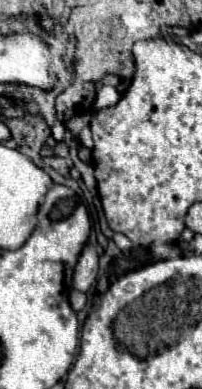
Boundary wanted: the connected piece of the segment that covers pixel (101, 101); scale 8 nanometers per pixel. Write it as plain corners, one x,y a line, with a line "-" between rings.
104,85
98,93
96,93
96,101
94,101
94,109
104,109
110,105
116,105
120,99
120,93
112,87
112,85

